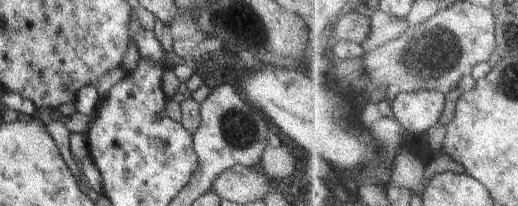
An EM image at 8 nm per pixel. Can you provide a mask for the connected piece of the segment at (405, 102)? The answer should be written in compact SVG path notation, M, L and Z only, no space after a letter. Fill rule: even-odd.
M402 91L393 104L399 123L410 133L424 133L434 128L446 110L442 91Z

